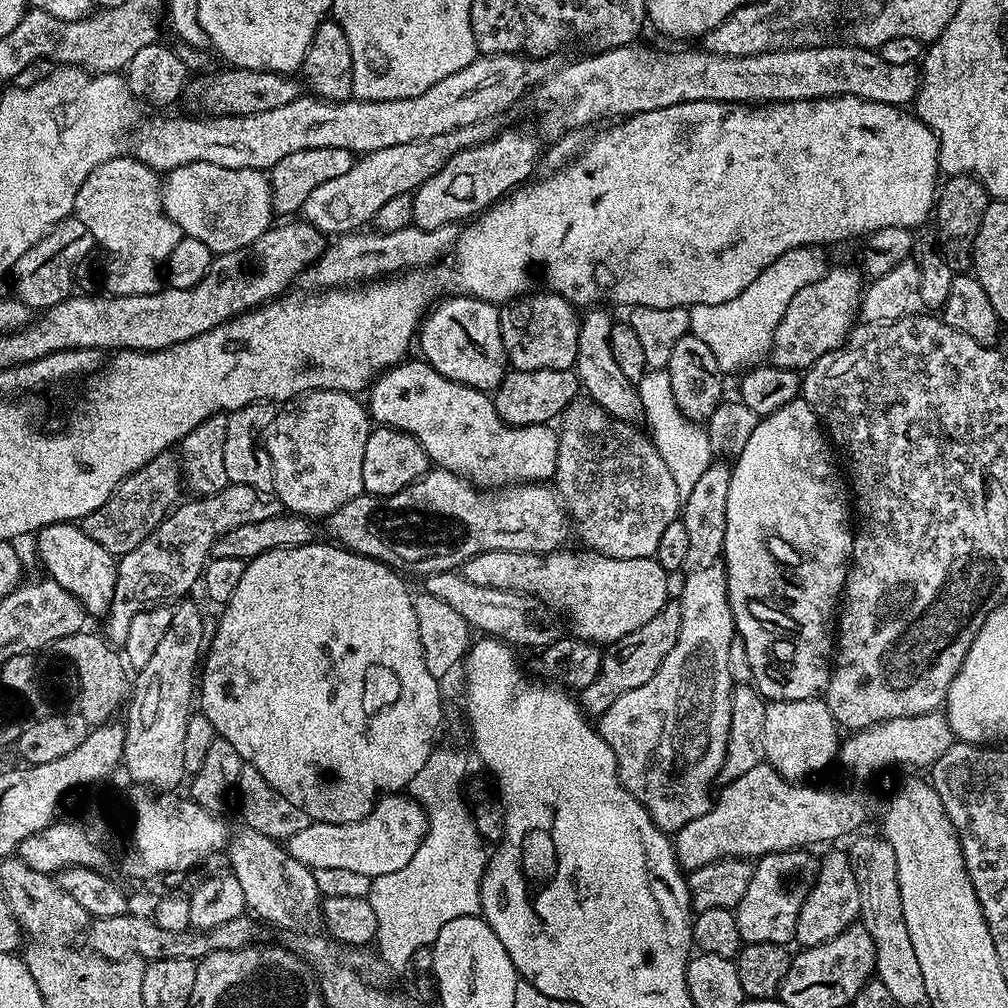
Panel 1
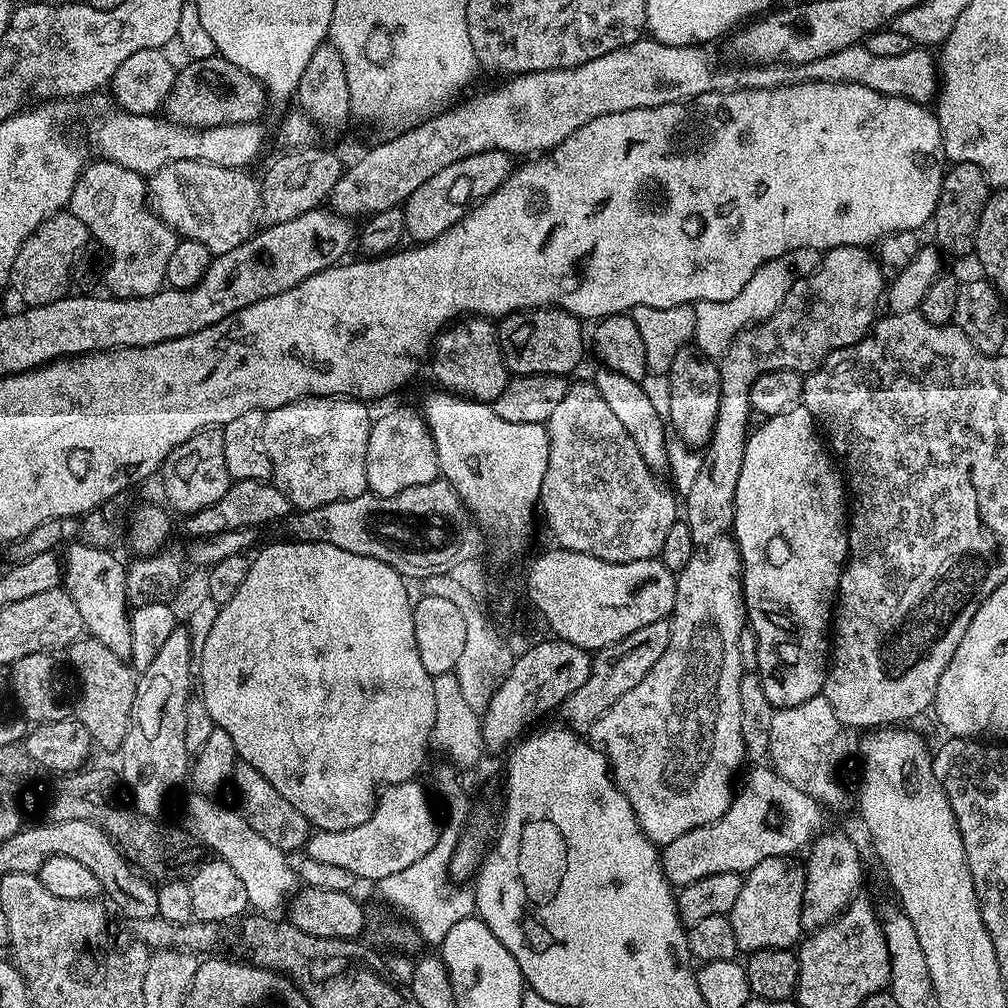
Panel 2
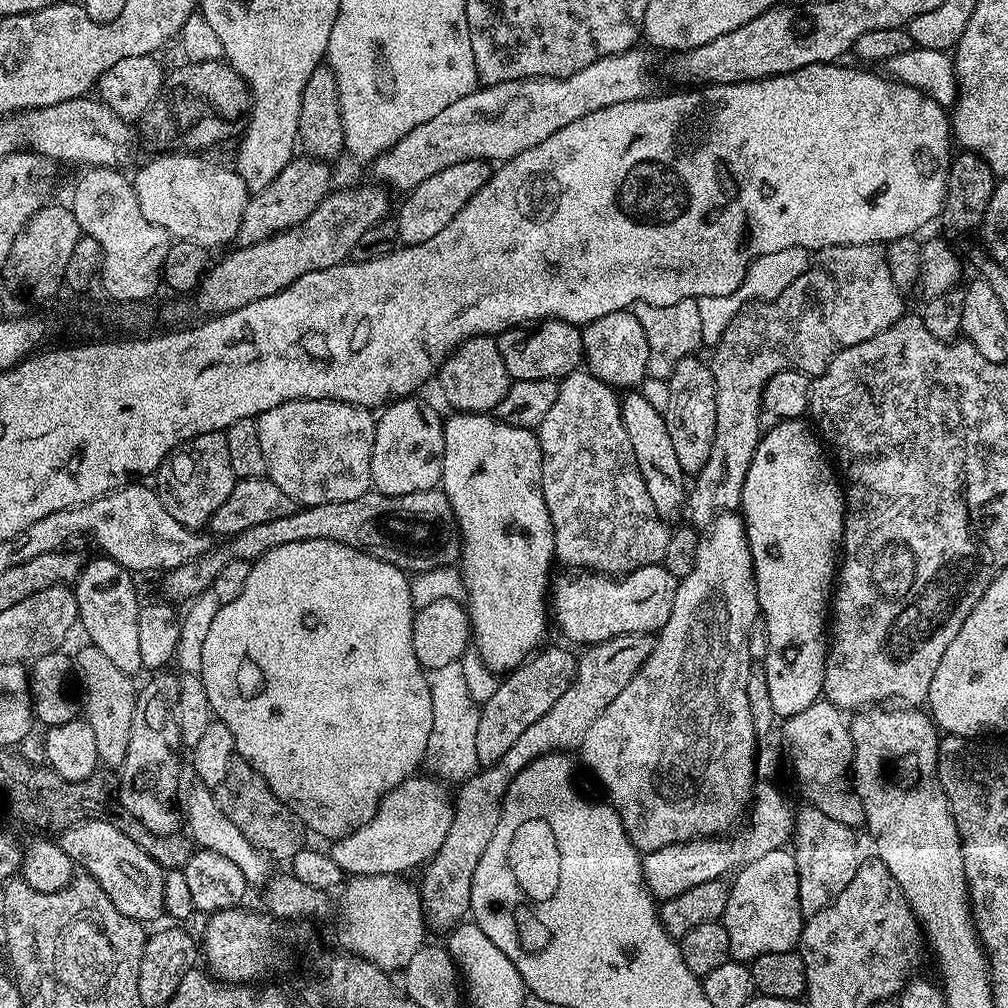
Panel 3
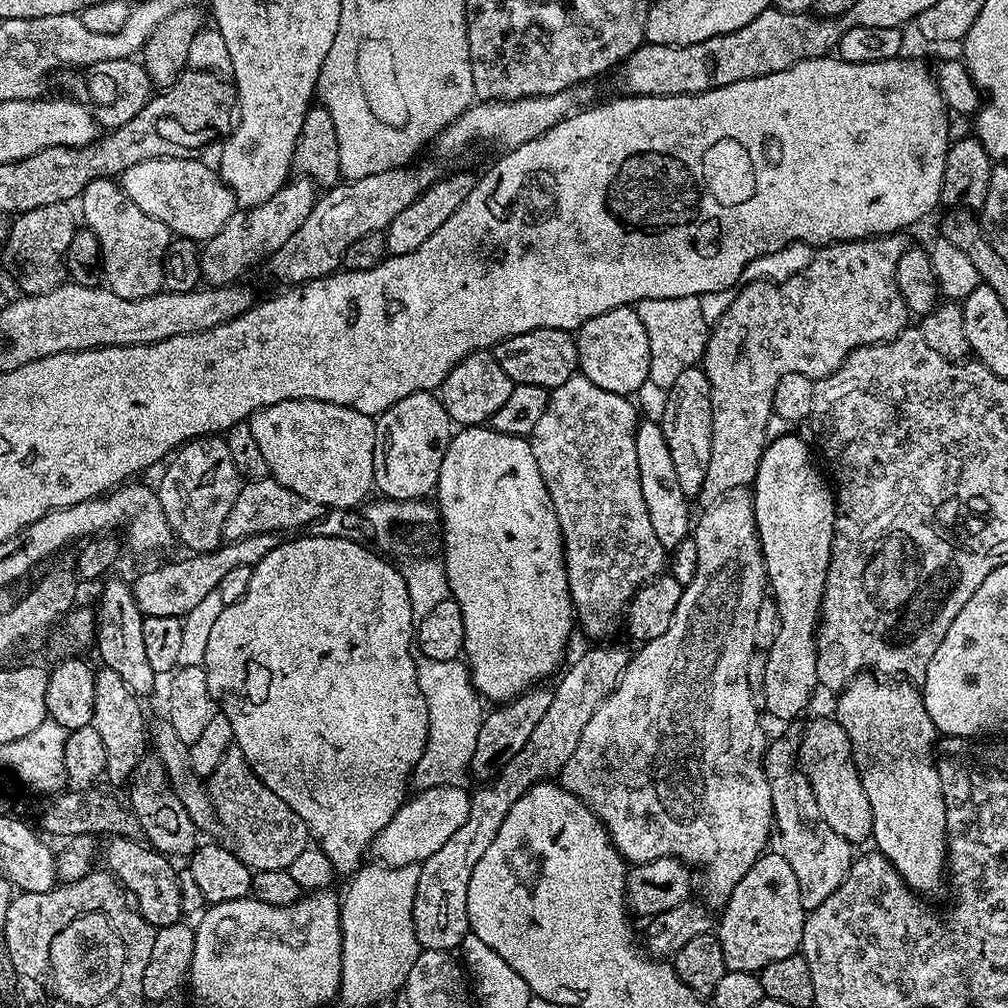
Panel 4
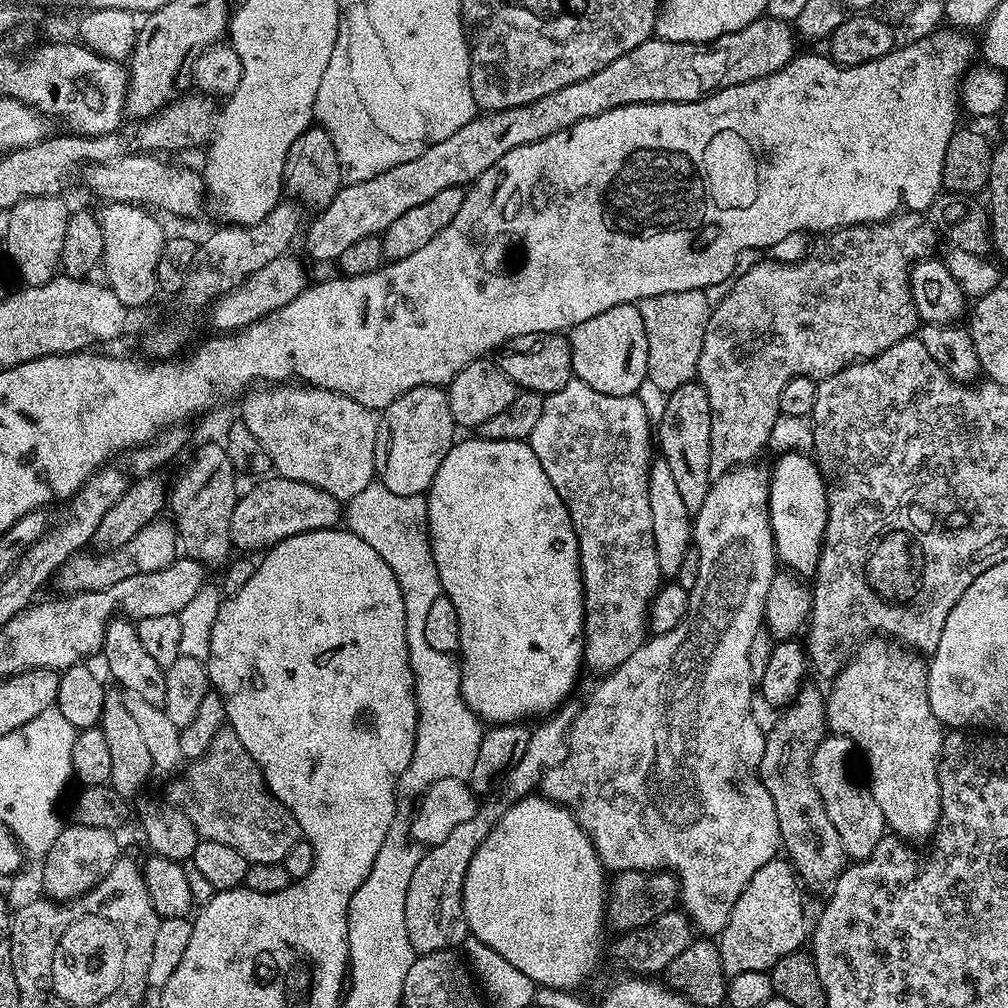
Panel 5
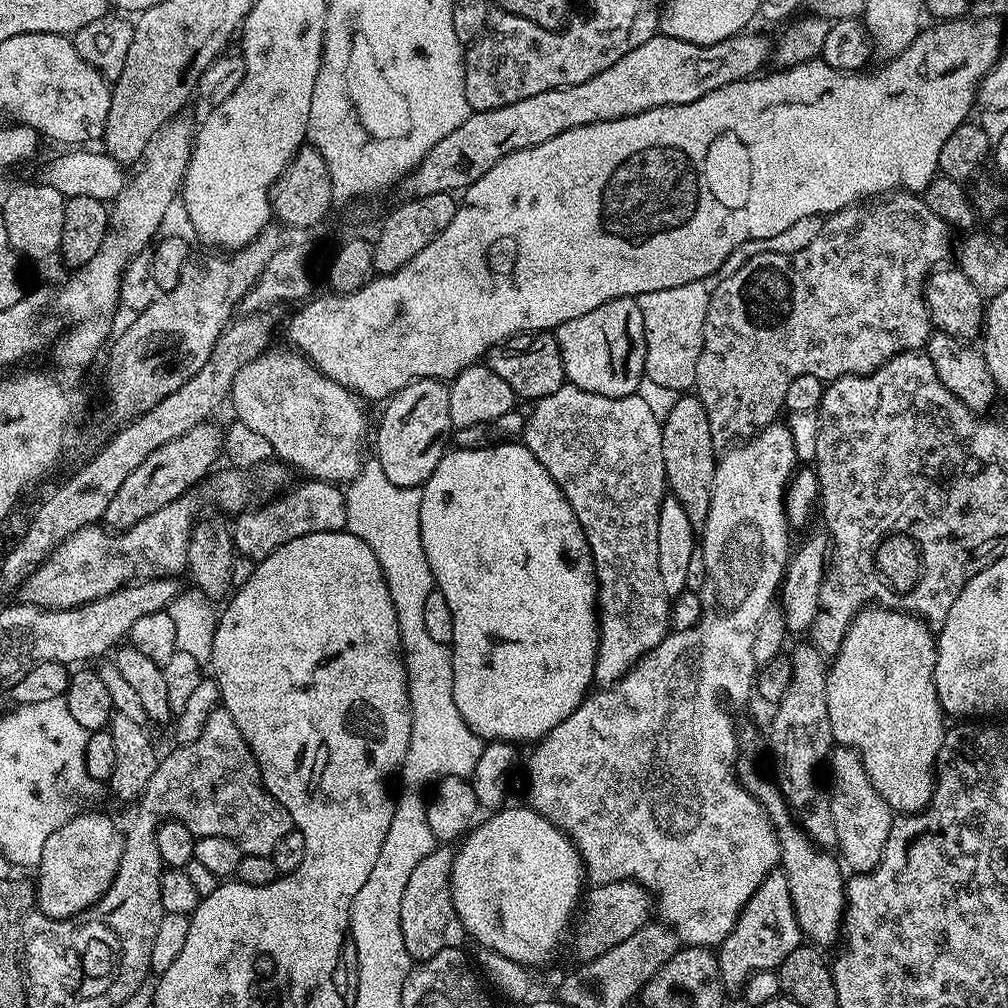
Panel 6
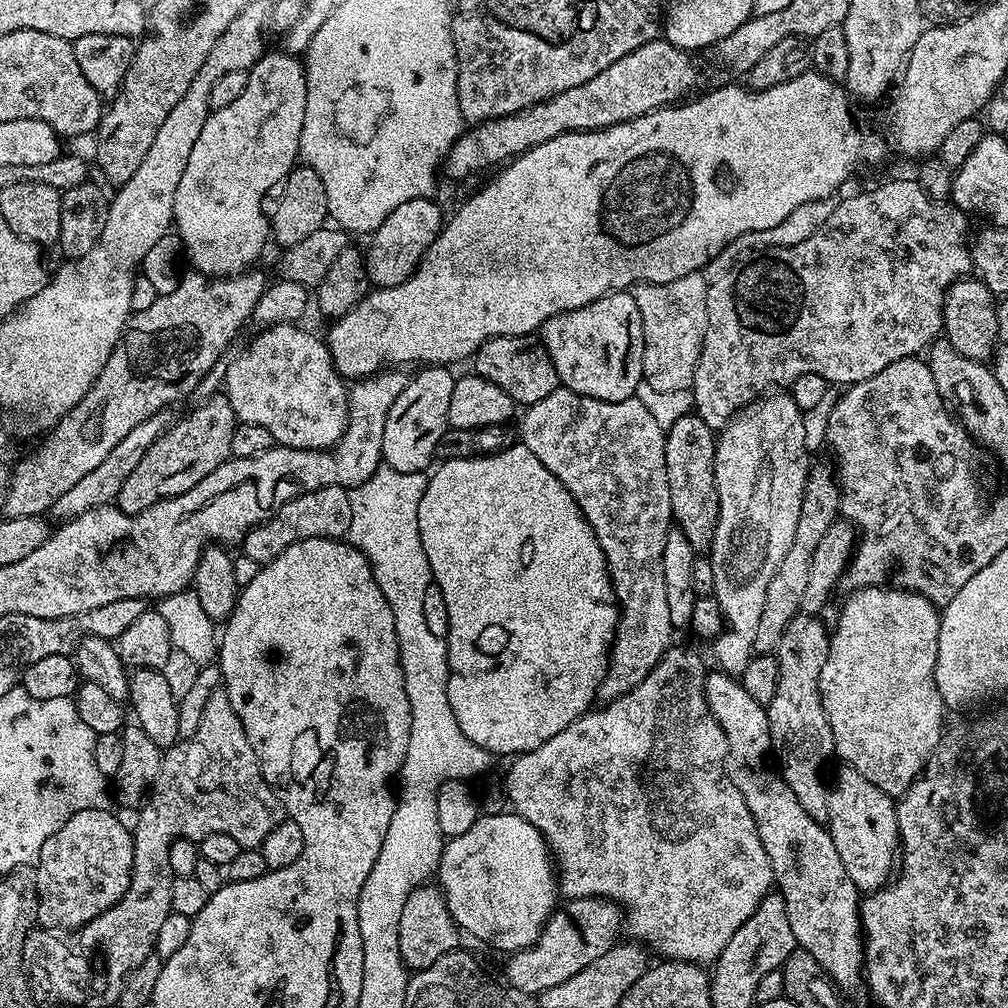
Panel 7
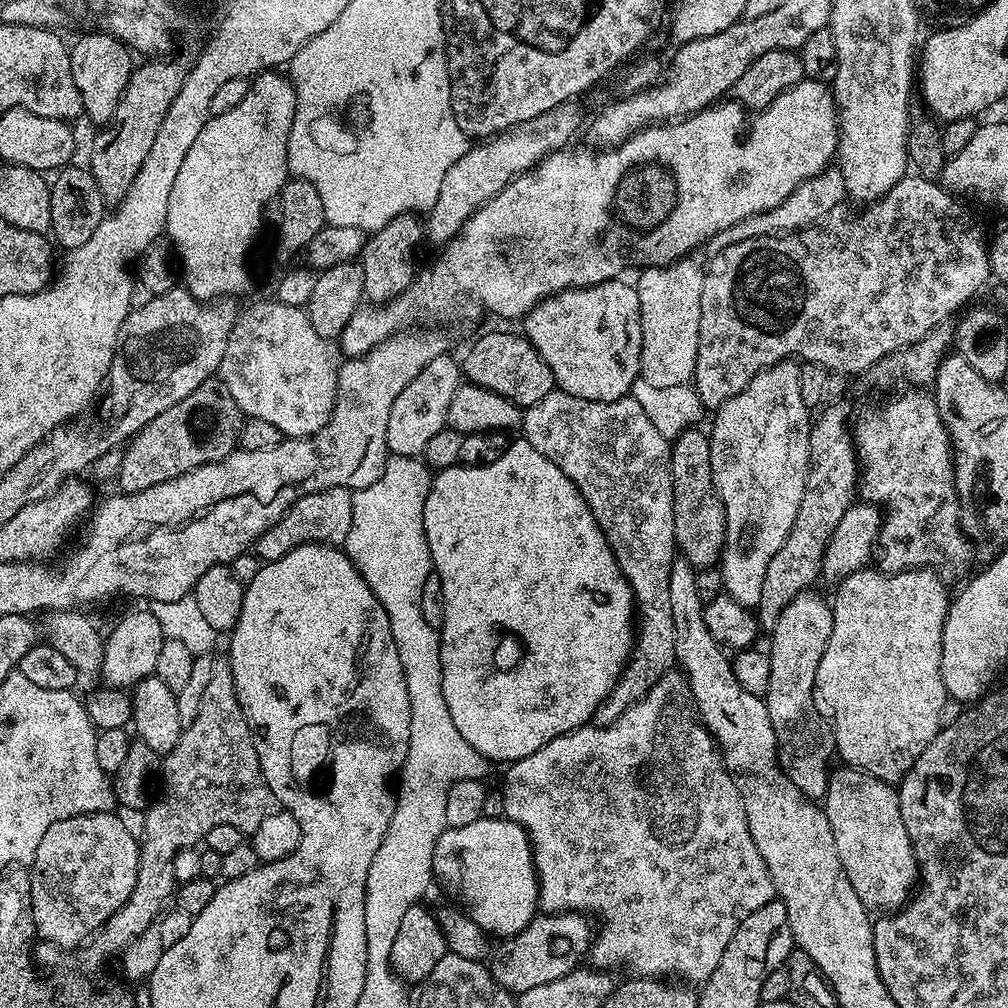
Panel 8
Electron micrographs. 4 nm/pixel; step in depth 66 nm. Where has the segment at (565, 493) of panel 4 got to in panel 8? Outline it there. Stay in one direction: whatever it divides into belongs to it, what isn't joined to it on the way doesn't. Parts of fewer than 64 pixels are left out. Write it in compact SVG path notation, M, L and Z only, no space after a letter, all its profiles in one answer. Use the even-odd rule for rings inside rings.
M554 390L550 394L546 394L546 398L542 398L542 402L538 402L534 406L523 409L524 416L524 432L523 439L530 442L530 446L534 446L534 450L538 450L538 454L542 454L546 458L550 458L550 462L554 462L554 466L558 466L562 470L562 474L566 474L566 478L570 478L570 482L574 482L574 486L578 486L578 490L582 494L584 503L590 506L590 510L594 514L594 518L598 522L598 526L602 530L602 534L606 538L606 542L611 546L614 558L618 562L618 566L622 570L622 574L626 578L628 585L632 587L632 599L634 601L634 612L638 617L638 627L634 632L634 643L632 646L632 655L624 669L620 672L620 677L616 679L616 685L606 694L606 698L596 708L594 717L597 725L603 726L612 724L625 712L631 704L641 700L652 685L673 667L676 658L676 647L674 646L674 614L670 614L670 566L675 562L678 549L676 547L676 539L674 538L674 486L672 485L672 445L666 438L662 438L662 434L658 434L658 429L651 424L650 418L646 418L646 410L642 410L642 406L638 406L638 402L631 394L611 400L610 402L598 402L597 400L587 400L586 398L578 398L569 392L561 392Z

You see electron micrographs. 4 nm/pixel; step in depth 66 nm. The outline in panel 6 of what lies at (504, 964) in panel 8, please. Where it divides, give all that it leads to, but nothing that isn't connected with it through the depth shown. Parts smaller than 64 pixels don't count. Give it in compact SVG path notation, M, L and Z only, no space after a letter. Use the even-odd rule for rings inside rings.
M619 880L609 884L598 884L589 887L583 893L583 908L574 924L572 936L572 952L577 961L593 960L606 950L614 950L618 942L626 942L630 934L649 923L654 916L654 897L647 888L633 880ZM589 891L589 892L588 892ZM588 903L588 905L586 905ZM581 915L581 916L580 916ZM580 920L580 921L579 921ZM576 928L576 933L575 932Z

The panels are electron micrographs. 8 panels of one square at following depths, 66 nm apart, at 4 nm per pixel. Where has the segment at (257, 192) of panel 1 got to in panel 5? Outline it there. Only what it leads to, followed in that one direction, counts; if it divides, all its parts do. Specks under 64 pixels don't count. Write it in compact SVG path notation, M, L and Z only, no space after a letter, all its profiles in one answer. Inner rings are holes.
M129 154L126 156L119 156L116 160L107 160L101 164L89 164L87 168L83 169L82 177L84 176L84 184L96 196L101 196L101 201L111 202L114 204L138 204L147 206L149 209L157 210L161 208L164 212L173 212L176 216L196 216L203 210L204 204L206 205L206 193L204 190L204 177L199 171L191 172L188 168L175 168L172 164L163 164L161 157L156 154Z

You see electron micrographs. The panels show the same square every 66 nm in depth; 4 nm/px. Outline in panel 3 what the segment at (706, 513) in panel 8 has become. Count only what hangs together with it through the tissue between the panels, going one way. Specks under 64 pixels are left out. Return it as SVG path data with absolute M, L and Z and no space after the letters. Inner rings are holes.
M693 354L682 358L674 366L674 374L667 379L670 399L666 402L664 421L670 438L674 441L674 454L678 454L678 466L685 474L695 474L706 466L716 433L716 387L711 363L707 359L699 360Z

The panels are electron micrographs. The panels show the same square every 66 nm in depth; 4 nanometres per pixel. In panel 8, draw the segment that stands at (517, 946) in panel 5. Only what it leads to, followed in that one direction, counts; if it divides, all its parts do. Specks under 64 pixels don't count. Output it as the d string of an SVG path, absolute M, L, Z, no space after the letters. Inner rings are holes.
M484 816L479 820L470 822L466 826L457 828L445 827L443 834L438 838L434 846L434 858L432 859L432 875L437 885L441 884L450 895L453 896L455 903L464 911L470 919L480 927L489 937L507 938L516 936L522 929L532 921L532 917L537 915L538 901L540 899L540 889L536 886L536 867L532 861L532 843L528 840L528 833L522 826L518 826L513 820L507 818L497 818L494 816Z

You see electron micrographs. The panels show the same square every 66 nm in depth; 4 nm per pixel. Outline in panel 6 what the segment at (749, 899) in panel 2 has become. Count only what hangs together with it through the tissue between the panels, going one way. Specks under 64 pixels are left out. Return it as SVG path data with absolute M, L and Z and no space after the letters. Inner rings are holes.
M774 870L754 890L750 902L742 910L734 930L718 946L720 973L725 989L739 989L757 974L779 969L780 963L802 942L798 918L794 914L794 902L790 898L790 886L782 870Z

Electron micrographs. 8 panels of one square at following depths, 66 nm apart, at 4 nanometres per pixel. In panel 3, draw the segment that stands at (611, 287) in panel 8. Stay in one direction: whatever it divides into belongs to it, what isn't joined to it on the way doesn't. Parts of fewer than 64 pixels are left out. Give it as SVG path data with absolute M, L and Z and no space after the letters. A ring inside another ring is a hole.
M630 310L606 314L594 322L583 325L584 359L587 371L617 390L632 390L644 383L648 376L650 346L646 346L646 334L642 322Z

